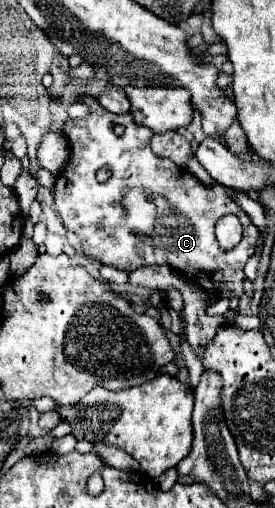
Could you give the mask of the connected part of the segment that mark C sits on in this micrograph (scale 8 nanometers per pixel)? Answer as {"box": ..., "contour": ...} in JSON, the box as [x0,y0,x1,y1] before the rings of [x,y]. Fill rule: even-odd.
{"box":[55,98,259,300],"contour":[[[79,98],[79,100],[91,108],[91,114],[85,118],[69,118],[65,122],[63,132],[71,144],[71,158],[61,178],[57,178],[55,182],[55,204],[65,228],[79,236],[85,256],[127,272],[133,272],[147,264],[167,264],[175,272],[183,274],[185,280],[195,282],[213,300],[219,300],[225,290],[233,292],[233,296],[239,298],[243,294],[243,280],[245,280],[243,268],[257,248],[259,230],[233,200],[231,190],[221,184],[205,186],[189,170],[177,166],[169,158],[155,156],[149,146],[149,138],[153,136],[153,132],[133,122],[131,114],[123,116],[111,114],[93,98]],[[117,124],[125,126],[123,136],[115,136],[113,126]],[[103,166],[109,166],[113,174],[107,182],[101,184],[95,180],[95,174]],[[227,214],[235,214],[243,224],[243,240],[233,250],[225,252],[219,248],[215,240],[215,224],[221,216]]]}

